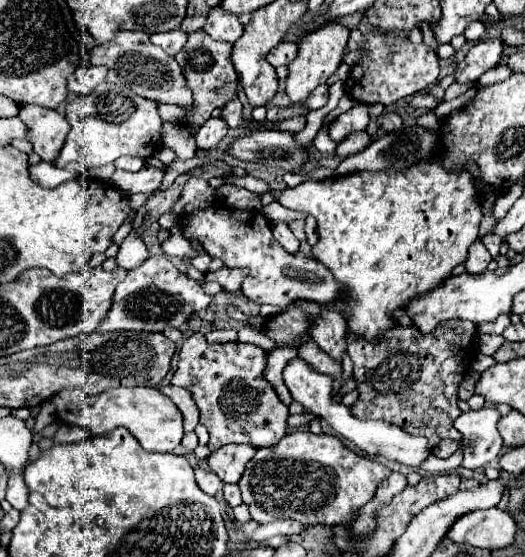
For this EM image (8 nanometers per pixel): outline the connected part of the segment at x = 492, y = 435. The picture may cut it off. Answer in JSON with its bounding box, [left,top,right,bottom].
[453,408,501,470]

